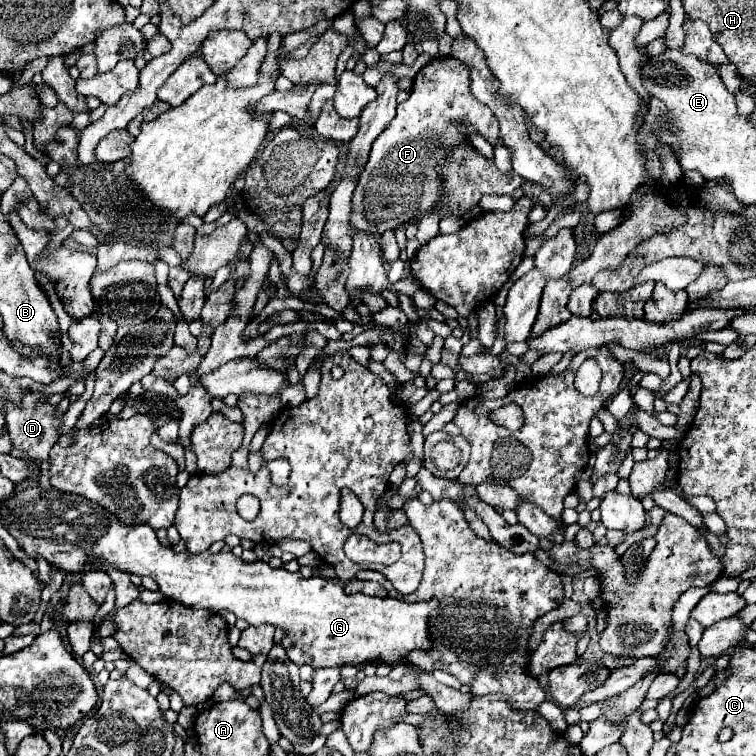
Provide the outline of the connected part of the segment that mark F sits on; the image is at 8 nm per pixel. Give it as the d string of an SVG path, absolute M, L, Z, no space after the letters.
M451 56L435 58L417 72L411 96L397 106L395 118L373 142L369 162L353 193L351 226L369 234L383 234L433 210L433 202L441 198L441 158L453 146L471 142L461 122L471 124L489 144L501 144L495 114L489 106L481 106L469 90L469 68Z

